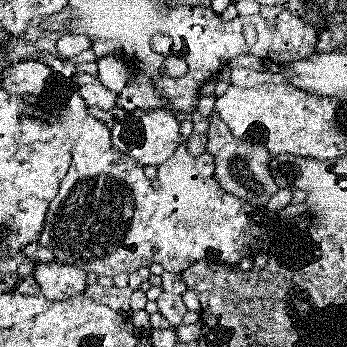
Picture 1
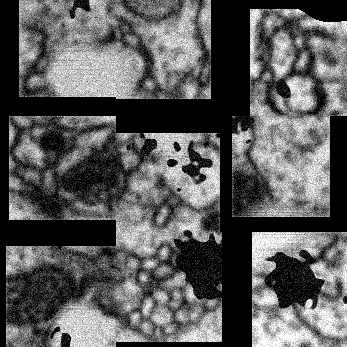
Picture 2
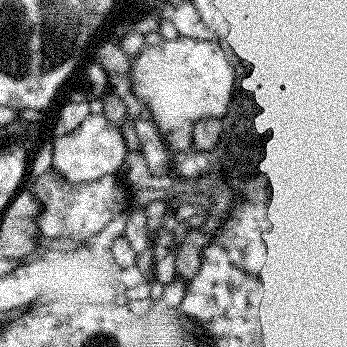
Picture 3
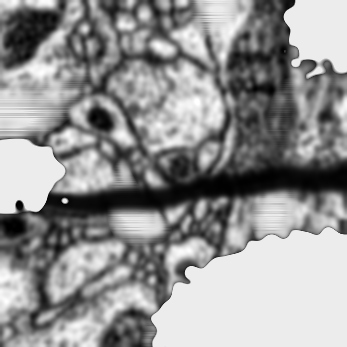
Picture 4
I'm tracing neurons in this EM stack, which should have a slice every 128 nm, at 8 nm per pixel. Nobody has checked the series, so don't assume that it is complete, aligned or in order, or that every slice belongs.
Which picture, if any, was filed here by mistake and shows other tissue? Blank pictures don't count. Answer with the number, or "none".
none

